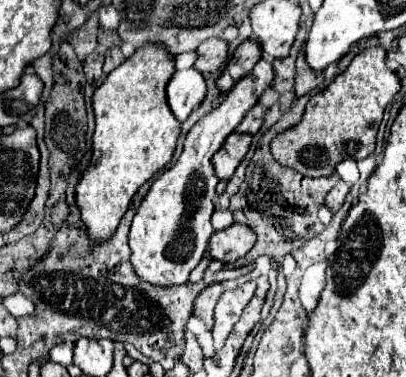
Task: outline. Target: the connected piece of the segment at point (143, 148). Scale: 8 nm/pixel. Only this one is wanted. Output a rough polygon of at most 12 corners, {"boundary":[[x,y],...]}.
{"boundary":[[160,43],[94,93],[94,155],[76,187],[92,241],[174,155],[180,121]]}

